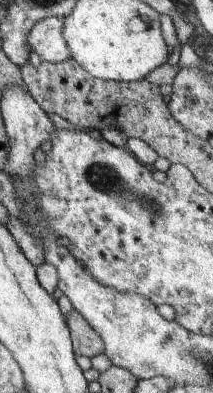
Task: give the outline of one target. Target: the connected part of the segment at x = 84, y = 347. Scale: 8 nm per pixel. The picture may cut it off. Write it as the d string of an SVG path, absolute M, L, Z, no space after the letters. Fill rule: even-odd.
M72 311L67 325L71 332L75 356L92 358L104 354L105 347L100 335L83 319L78 311Z

